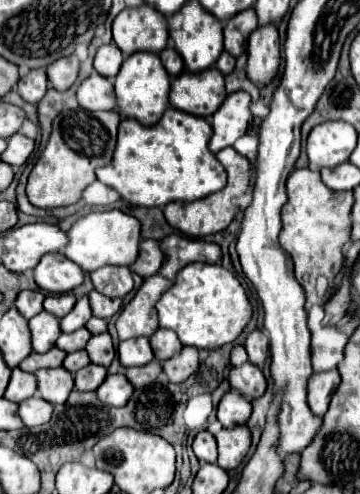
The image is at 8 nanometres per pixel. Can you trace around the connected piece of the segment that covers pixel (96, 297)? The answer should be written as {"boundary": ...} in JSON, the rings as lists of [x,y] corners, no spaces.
{"boundary":[[[92,290],[90,294],[90,306],[92,306],[92,312],[96,318],[112,318],[120,308],[122,308],[122,300],[120,298],[108,298],[96,290]]]}

